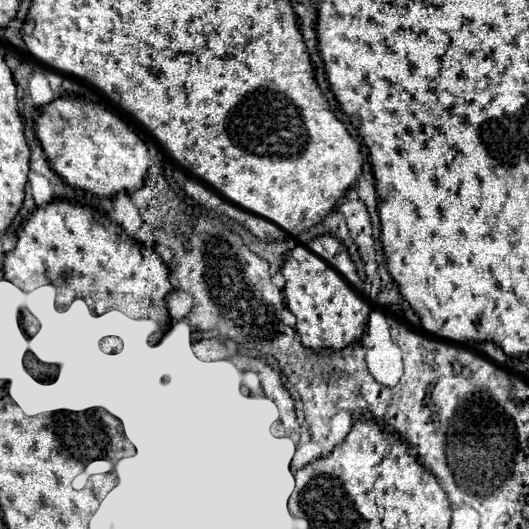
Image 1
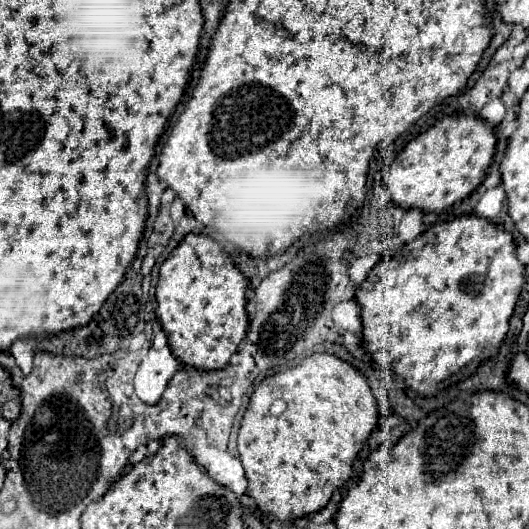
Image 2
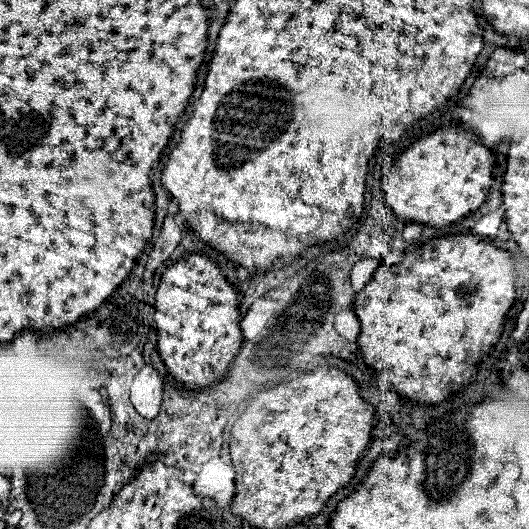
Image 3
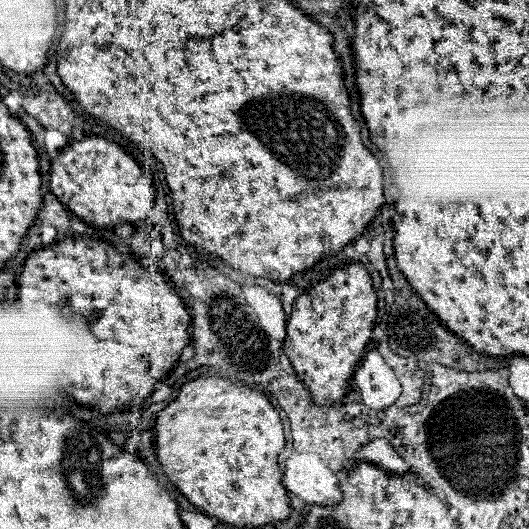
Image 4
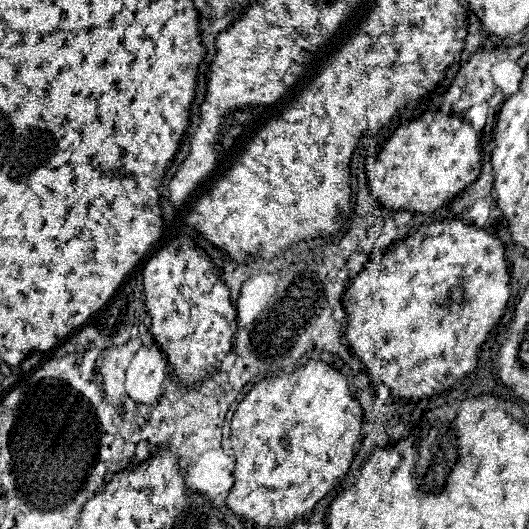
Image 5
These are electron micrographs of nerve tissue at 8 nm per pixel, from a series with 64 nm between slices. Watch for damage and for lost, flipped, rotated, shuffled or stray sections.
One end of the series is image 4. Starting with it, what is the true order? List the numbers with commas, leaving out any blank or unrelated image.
4, 5, 3, 2, 1

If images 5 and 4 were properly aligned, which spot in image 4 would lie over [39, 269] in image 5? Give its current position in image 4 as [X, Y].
[506, 271]

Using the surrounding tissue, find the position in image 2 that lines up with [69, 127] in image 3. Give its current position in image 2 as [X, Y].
[66, 131]

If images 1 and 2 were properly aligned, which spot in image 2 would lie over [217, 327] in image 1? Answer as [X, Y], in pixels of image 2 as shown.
[316, 334]

